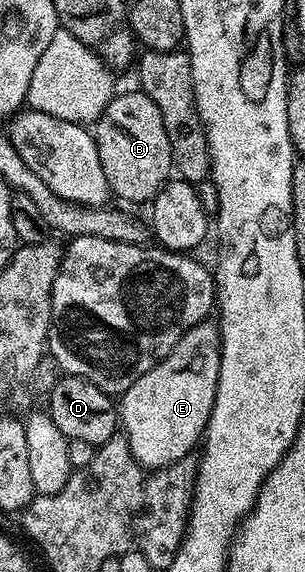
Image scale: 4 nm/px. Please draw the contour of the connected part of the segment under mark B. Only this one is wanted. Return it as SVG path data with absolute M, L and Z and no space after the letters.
M140 91L118 92L99 115L92 134L97 140L99 163L103 163L110 194L125 201L152 202L174 172L167 127L163 127L163 115L159 115L153 100Z

